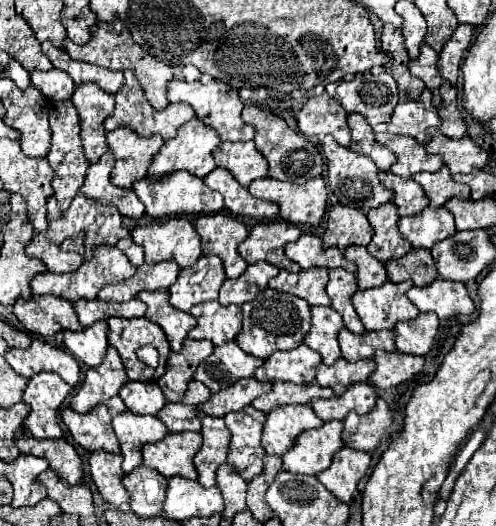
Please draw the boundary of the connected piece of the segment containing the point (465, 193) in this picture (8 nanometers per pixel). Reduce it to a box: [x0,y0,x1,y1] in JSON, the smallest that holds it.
[412,165,470,209]

